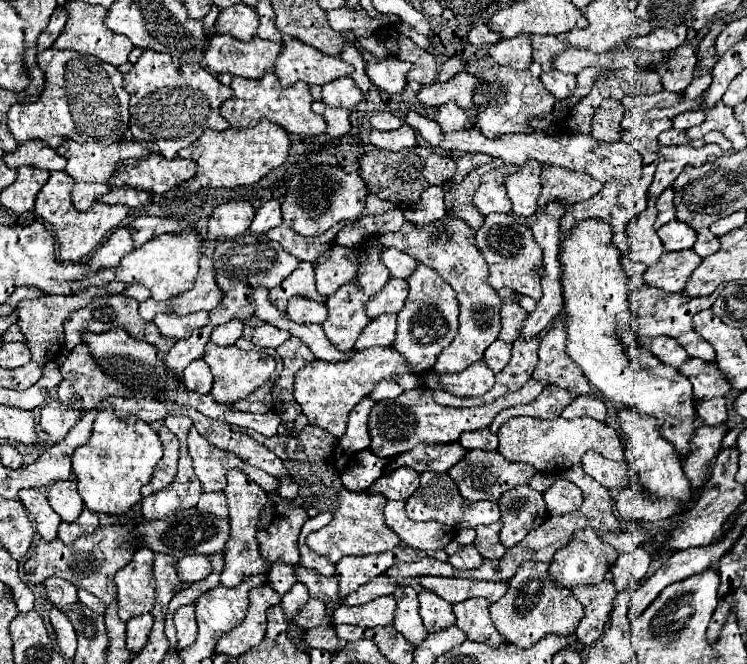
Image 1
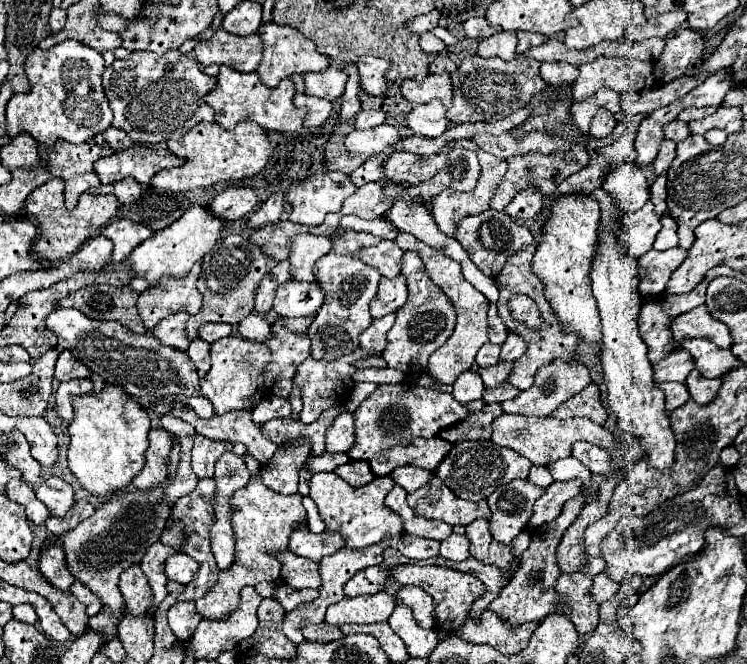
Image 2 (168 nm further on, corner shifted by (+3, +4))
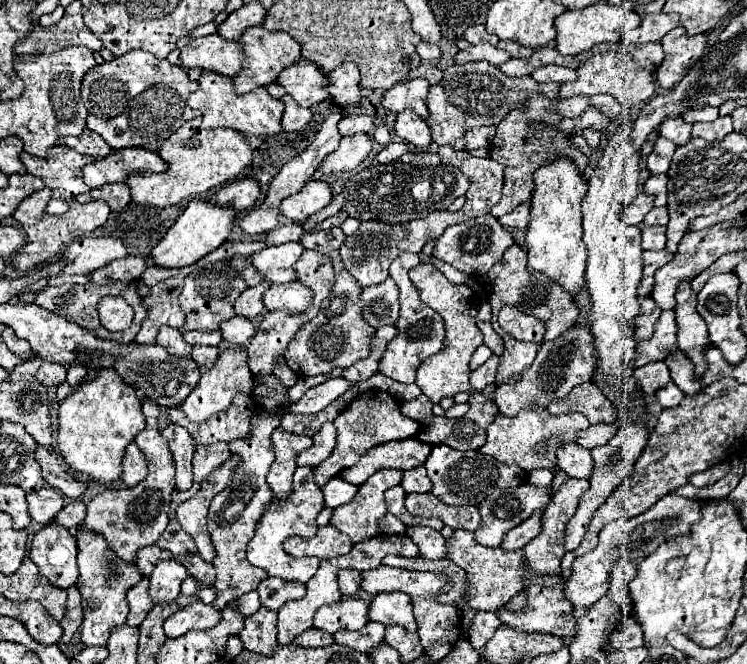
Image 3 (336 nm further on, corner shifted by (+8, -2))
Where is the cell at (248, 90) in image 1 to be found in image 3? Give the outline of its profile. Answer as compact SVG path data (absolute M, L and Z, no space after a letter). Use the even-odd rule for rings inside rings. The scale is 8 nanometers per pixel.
M202 70L202 74L198 78L198 84L200 84L200 88L190 94L188 106L192 110L200 110L204 126L208 130L232 128L240 134L254 134L254 136L268 136L268 134L282 132L280 120L282 120L284 104L280 100L272 98L266 92L266 88L256 88L254 92L238 96L234 92L234 84L232 84L230 78L220 76L216 72L208 72L208 70Z

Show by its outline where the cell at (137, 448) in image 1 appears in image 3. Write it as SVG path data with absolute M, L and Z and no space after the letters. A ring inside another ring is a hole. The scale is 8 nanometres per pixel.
M102 368L94 378L82 380L82 384L60 402L58 424L58 450L68 466L100 482L112 482L120 478L126 444L144 428L144 414L134 388L116 372L110 372L110 368Z

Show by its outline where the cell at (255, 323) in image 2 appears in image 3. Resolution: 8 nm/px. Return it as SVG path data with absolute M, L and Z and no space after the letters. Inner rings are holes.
M234 316L232 320L226 320L220 324L220 334L226 342L242 346L246 344L252 336L254 336L254 326L248 318L242 316Z

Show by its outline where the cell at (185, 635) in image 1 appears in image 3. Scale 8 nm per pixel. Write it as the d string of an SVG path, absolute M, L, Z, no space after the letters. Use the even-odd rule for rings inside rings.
M196 600L190 606L172 614L164 622L164 630L166 630L168 638L178 638L178 636L184 636L190 630L208 630L214 624L218 624L218 620L222 620L220 610L204 604L202 600Z

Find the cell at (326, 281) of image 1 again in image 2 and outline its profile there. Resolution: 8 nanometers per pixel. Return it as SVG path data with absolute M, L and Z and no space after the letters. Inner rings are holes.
M299 234L291 240L291 274L295 280L301 282L317 282L313 266L319 258L327 256L331 252L333 242L323 236L311 236L311 234Z

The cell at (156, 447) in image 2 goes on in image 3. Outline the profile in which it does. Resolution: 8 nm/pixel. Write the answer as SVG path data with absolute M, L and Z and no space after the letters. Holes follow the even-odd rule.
M130 442L126 446L126 456L122 460L122 476L120 476L120 480L126 486L136 486L138 482L142 482L146 478L146 474L148 474L146 458L138 450L138 446L134 442Z

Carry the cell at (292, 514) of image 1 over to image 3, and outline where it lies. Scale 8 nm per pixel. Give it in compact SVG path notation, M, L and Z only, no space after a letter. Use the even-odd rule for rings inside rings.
M258 408L254 416L250 418L250 436L246 440L234 440L228 442L228 448L232 454L240 456L238 470L234 470L232 482L222 490L218 496L212 498L210 512L208 512L208 532L216 550L216 558L212 560L216 568L216 602L214 608L222 610L228 602L240 598L242 594L248 594L250 590L256 590L258 584L268 576L264 570L252 566L246 560L246 546L250 538L254 536L256 524L262 518L266 506L272 500L270 486L266 482L266 474L274 462L274 448L272 448L272 432L280 426L280 418L276 416L276 410Z

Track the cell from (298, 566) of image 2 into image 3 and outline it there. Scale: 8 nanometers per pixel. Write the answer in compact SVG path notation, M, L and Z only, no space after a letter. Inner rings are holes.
M312 466L296 468L290 496L286 500L278 500L274 496L270 508L266 508L266 512L262 514L262 520L256 526L254 538L248 542L248 550L246 550L248 562L252 566L258 566L258 568L266 570L268 576L276 576L276 578L282 578L282 580L288 580L288 582L302 582L302 584L306 584L316 574L320 560L318 558L292 558L290 554L286 554L282 550L282 542L286 538L290 538L290 536L303 538L315 536L316 530L318 530L316 516L324 508L324 500L322 498L324 498L322 490L314 482L314 468Z

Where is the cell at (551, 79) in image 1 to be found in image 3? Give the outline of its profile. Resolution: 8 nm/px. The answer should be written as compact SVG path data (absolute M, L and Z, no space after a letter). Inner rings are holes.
M544 66L544 68L534 70L532 78L536 82L558 82L558 84L564 84L564 82L574 80L576 72L570 70L570 68L562 68L562 66Z

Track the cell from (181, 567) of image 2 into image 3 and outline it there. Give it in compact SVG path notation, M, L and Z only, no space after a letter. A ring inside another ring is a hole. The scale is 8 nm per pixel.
M160 560L154 566L154 572L148 576L150 588L148 594L154 604L166 606L172 604L180 594L180 584L188 576L186 568L176 560Z

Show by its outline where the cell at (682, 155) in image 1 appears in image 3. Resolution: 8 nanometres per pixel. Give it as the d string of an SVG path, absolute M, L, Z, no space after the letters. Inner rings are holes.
M658 138L656 144L654 144L652 154L648 156L648 170L650 170L650 174L662 174L662 172L666 172L668 166L670 166L674 150L676 150L676 146L670 140Z

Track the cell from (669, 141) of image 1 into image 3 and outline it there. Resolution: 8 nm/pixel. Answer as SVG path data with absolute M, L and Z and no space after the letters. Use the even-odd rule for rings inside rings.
M666 118L666 120L658 126L658 134L660 134L662 138L672 140L672 142L678 144L678 146L682 146L682 144L686 144L686 142L690 140L690 130L692 130L692 126L686 124L682 118Z

